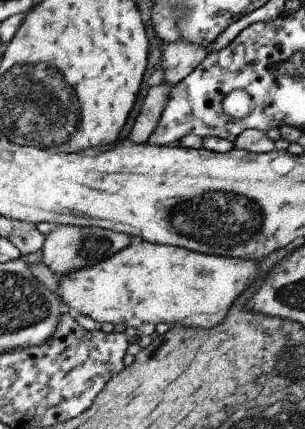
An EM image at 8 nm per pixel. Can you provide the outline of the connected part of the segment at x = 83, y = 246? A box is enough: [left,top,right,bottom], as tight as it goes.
[41,225,132,277]

